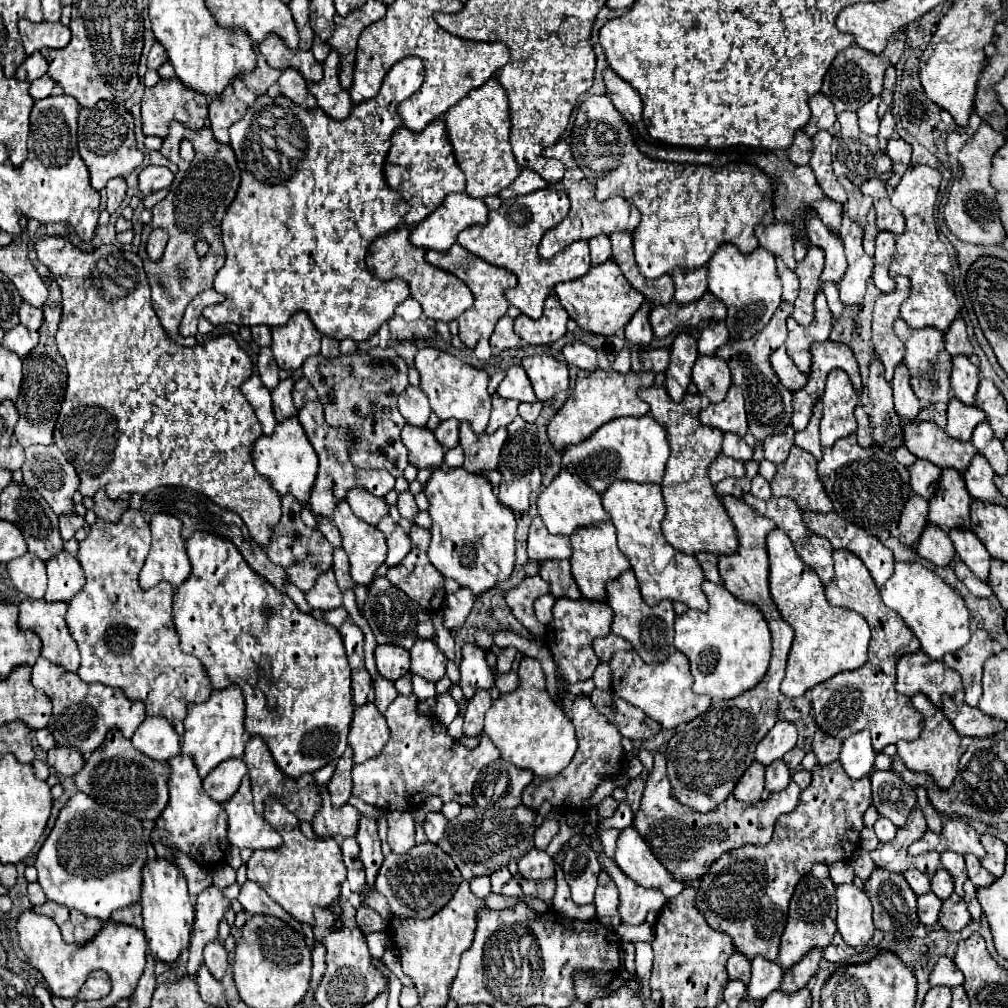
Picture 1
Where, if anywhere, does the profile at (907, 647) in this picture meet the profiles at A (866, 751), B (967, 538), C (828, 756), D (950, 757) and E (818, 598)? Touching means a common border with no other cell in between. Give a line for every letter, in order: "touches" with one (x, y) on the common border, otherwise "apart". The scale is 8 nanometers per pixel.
A: touches (870, 737)
B: apart
C: touches (830, 735)
D: touches (922, 723)
E: touches (868, 642)

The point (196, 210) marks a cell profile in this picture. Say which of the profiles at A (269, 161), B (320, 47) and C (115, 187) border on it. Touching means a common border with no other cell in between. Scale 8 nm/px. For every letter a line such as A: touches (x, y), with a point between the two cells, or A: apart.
A: touches (225, 213)
B: apart
C: apart

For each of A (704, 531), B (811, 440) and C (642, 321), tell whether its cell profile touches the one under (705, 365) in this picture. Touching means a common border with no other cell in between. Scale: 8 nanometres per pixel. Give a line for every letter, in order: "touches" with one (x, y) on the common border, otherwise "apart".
A: touches (705, 395)
B: apart
C: apart

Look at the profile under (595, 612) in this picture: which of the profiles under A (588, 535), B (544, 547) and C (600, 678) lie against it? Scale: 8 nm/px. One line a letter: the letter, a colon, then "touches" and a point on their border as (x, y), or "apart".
A: touches (592, 601)
B: apart
C: touches (595, 669)

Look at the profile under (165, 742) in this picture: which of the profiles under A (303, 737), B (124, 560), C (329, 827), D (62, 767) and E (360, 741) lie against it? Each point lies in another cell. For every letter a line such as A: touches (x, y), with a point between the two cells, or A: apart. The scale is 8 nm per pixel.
A: apart
B: touches (162, 717)
C: apart
D: apart
E: apart

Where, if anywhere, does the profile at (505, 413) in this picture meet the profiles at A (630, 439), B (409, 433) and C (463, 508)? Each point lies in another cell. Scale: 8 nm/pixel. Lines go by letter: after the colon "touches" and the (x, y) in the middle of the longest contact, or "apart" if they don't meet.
A: apart
B: apart
C: apart

